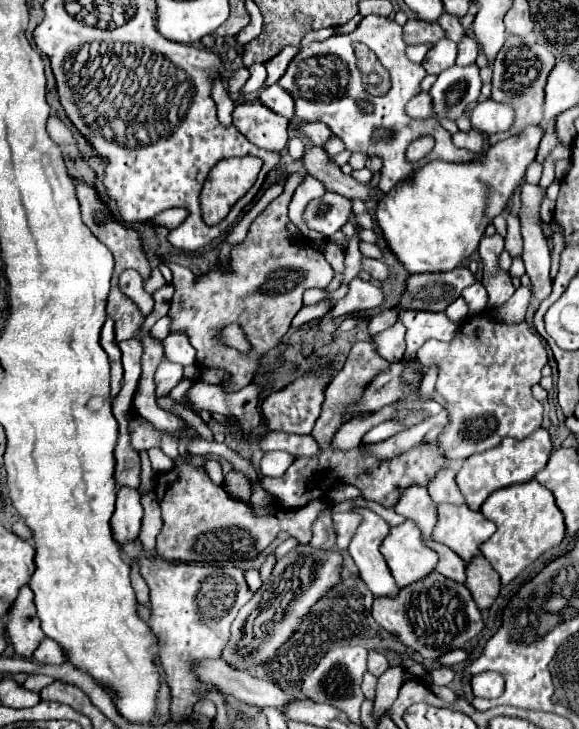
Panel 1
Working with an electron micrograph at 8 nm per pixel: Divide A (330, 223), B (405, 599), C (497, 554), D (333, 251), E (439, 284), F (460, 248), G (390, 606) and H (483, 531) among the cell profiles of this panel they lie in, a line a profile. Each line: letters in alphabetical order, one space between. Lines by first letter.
A
B G
C
D
E
F
H

